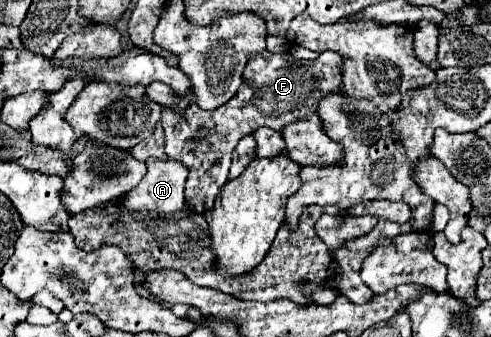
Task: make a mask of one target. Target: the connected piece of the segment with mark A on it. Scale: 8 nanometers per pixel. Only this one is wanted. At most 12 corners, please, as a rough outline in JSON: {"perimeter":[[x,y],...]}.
{"perimeter":[[147,160],[129,212],[183,210],[187,166]]}

